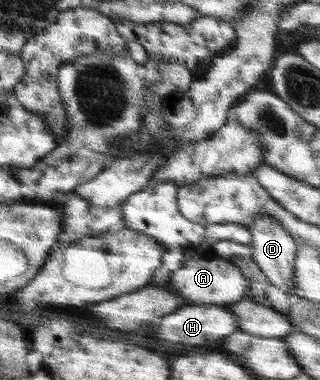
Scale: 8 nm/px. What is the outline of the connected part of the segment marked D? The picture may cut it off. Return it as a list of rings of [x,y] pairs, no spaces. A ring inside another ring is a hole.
[[[257,216],[249,224],[251,260],[272,285],[294,292],[293,269],[297,245],[275,218]]]

